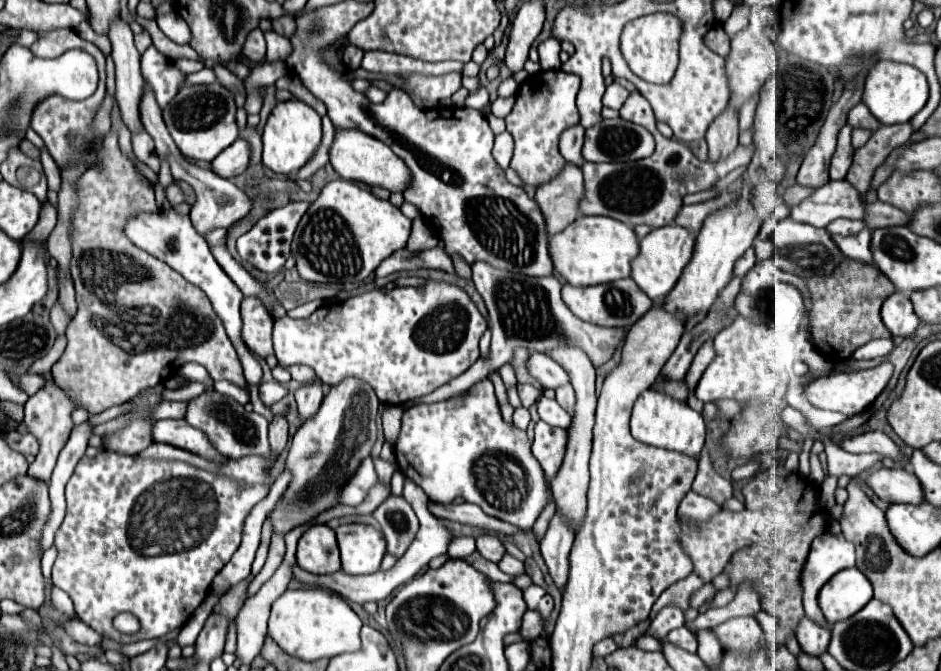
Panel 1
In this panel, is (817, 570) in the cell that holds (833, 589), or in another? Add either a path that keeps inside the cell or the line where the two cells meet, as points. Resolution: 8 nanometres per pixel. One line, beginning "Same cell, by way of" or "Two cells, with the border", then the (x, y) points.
Two cells, with the border (833, 626), (825, 620), (824, 614), (820, 609), (818, 603), (819, 594), (822, 587), (836, 573), (855, 566)

